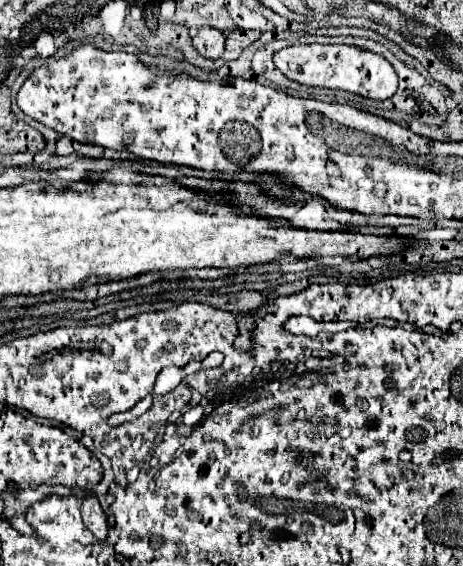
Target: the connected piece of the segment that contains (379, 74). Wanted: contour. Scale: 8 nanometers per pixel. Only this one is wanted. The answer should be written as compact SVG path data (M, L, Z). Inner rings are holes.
M308 44L308 46L288 46L274 54L276 68L294 82L306 86L338 88L360 94L372 100L386 100L394 96L398 88L398 74L394 66L376 52L358 48L358 46L340 46L340 44Z

